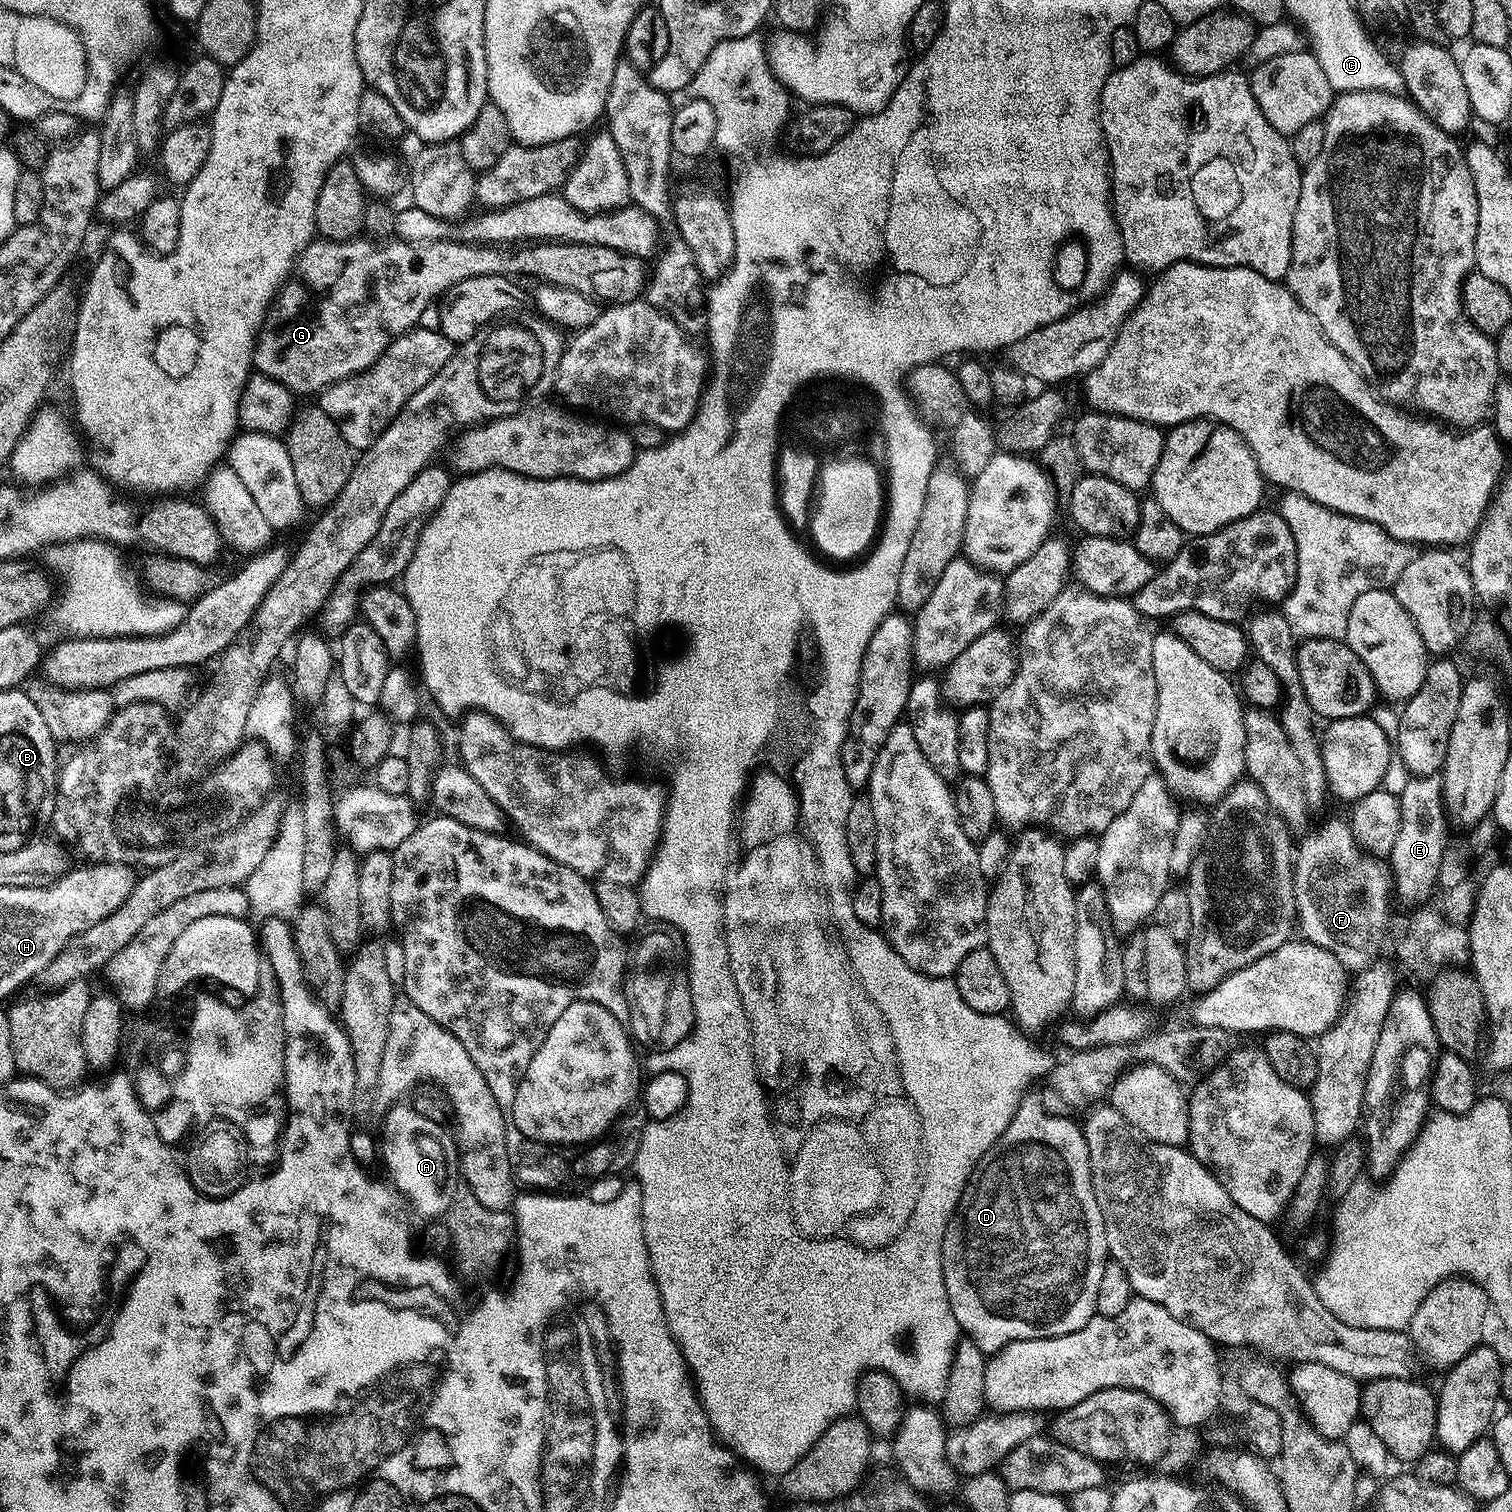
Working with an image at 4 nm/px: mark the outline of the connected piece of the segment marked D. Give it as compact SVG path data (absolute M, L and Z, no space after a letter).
M1033 1094L1025 1095L1023 1102L1018 1106L1018 1110L1014 1114L1014 1118L1010 1122L1010 1126L1006 1126L1006 1130L998 1138L998 1142L994 1142L994 1146L988 1149L988 1153L980 1159L978 1166L972 1172L972 1177L968 1180L968 1185L964 1187L962 1198L958 1202L955 1214L952 1215L952 1221L948 1224L946 1234L942 1238L942 1274L946 1282L946 1294L950 1298L950 1310L954 1310L954 1318L958 1322L961 1333L967 1336L967 1339L973 1340L977 1346L986 1354L995 1354L1000 1349L1008 1345L1009 1340L1029 1340L1030 1338L1054 1338L1062 1334L1070 1334L1077 1332L1082 1326L1086 1326L1086 1322L1090 1322L1090 1318L1096 1315L1096 1299L1098 1298L1098 1285L1102 1279L1102 1270L1108 1265L1110 1259L1108 1255L1108 1247L1106 1246L1106 1230L1104 1229L1104 1219L1102 1218L1102 1210L1098 1206L1098 1198L1094 1198L1094 1186L1090 1178L1090 1162L1088 1161L1088 1147L1086 1146L1086 1138L1084 1137L1084 1129L1079 1123L1076 1124L1072 1120L1067 1120L1064 1116L1051 1116L1048 1108Z

